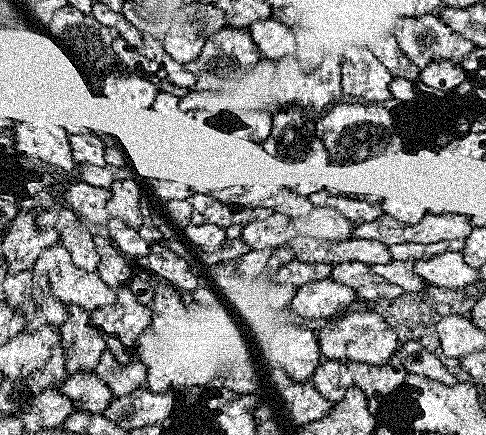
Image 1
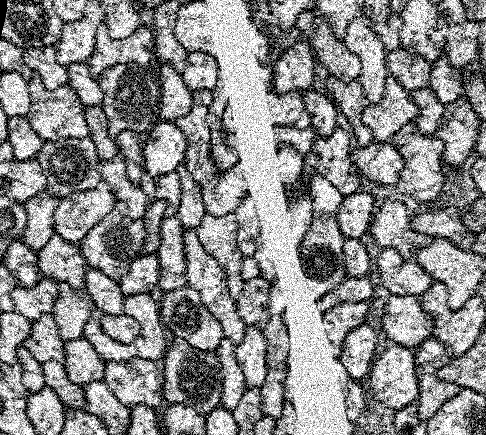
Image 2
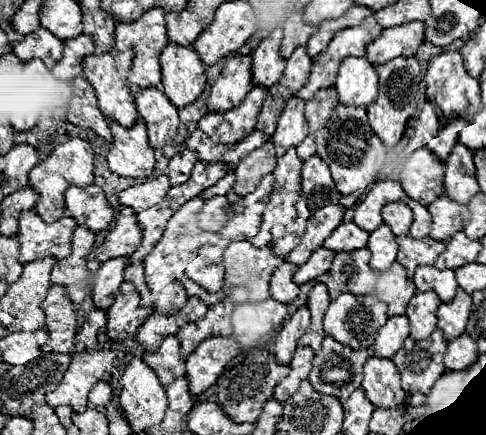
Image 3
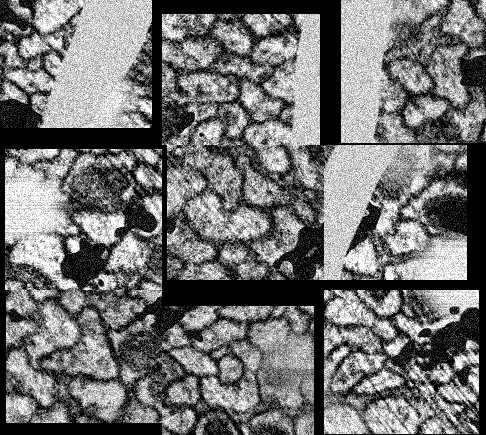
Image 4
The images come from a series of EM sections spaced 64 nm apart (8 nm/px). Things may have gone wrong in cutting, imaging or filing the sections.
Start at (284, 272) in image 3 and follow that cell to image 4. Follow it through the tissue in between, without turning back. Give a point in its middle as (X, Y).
(6, 54)

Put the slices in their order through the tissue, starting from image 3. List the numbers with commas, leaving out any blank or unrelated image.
3, 1, 2, 4

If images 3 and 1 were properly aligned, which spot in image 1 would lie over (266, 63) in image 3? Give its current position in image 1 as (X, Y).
(353, 281)

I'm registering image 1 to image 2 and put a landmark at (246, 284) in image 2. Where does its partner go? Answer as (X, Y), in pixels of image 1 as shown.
(253, 222)

